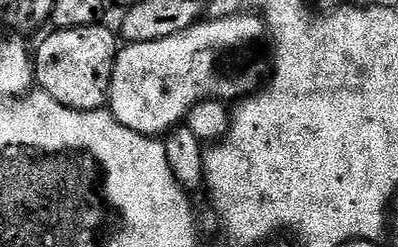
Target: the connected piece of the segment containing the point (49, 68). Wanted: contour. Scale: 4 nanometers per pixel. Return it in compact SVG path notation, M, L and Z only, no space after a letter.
M98 22L82 28L58 28L35 48L35 84L64 108L100 112L109 103L109 87L119 51L116 31Z

